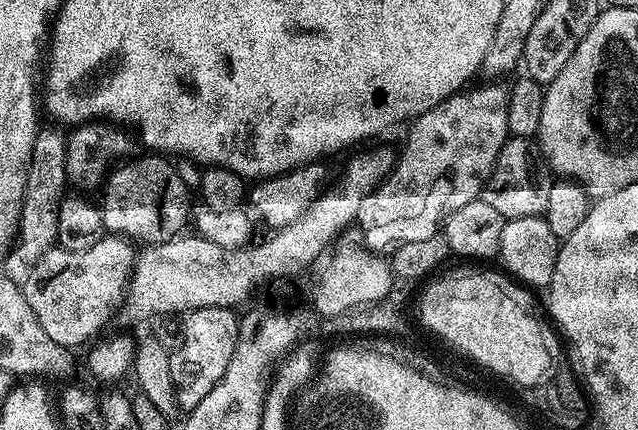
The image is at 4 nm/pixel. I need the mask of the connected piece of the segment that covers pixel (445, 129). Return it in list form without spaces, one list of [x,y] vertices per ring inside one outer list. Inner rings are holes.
[[[487,80],[484,86],[472,85],[458,94],[450,94],[441,104],[429,108],[420,118],[410,123],[411,131],[403,142],[403,151],[398,151],[395,166],[379,183],[375,193],[361,200],[357,227],[363,233],[363,242],[368,251],[387,252],[409,240],[429,240],[440,233],[447,218],[457,208],[480,197],[488,178],[495,171],[495,161],[509,137],[509,90],[499,80]]]

